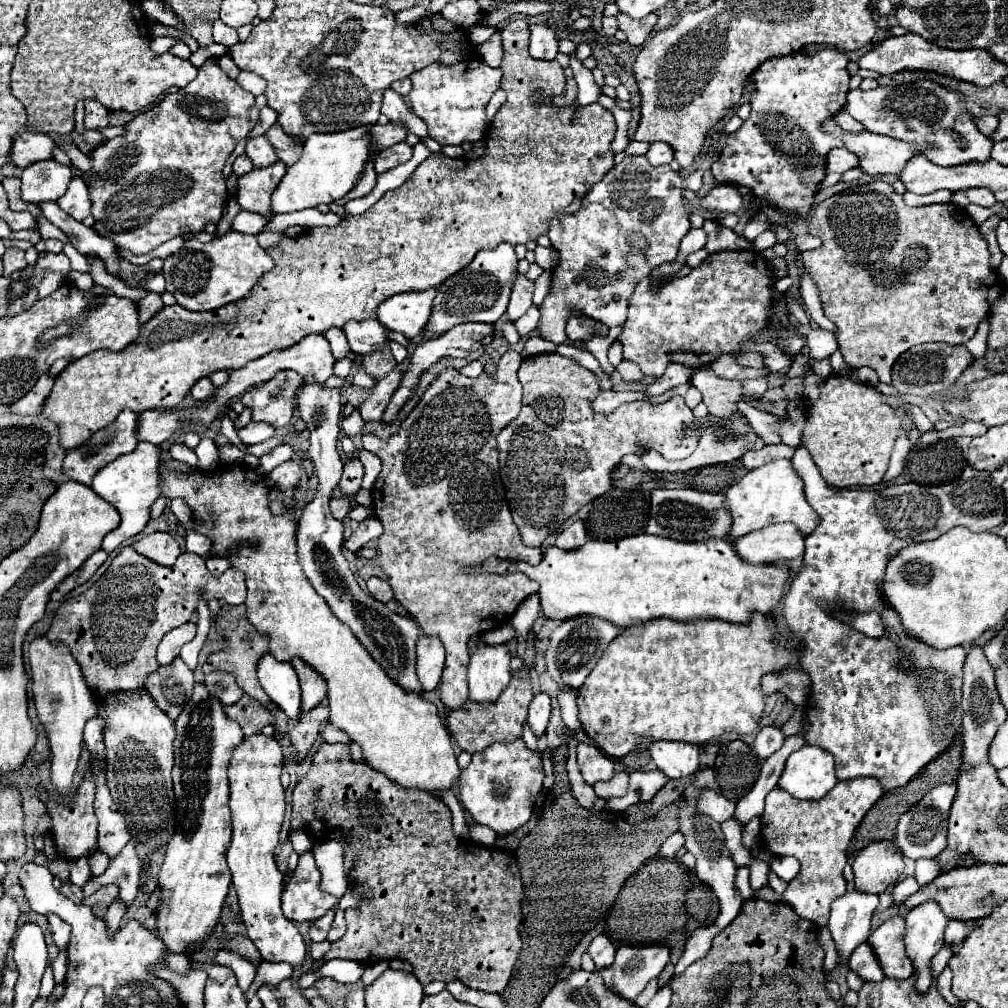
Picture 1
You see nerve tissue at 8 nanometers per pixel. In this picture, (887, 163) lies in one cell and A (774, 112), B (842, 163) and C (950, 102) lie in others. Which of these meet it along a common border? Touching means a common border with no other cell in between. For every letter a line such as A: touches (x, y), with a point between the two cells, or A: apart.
A: touches (829, 134)
B: touches (853, 153)
C: touches (895, 139)

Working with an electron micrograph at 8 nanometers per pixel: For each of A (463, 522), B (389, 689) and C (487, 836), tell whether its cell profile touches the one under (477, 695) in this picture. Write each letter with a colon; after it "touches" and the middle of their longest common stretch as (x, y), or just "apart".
A: touches (466, 675)
B: apart
C: apart

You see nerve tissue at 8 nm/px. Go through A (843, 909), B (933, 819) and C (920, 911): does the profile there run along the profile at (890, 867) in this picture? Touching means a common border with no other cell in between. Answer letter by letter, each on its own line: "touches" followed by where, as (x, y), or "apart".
A: touches (866, 891)
B: touches (897, 848)
C: apart

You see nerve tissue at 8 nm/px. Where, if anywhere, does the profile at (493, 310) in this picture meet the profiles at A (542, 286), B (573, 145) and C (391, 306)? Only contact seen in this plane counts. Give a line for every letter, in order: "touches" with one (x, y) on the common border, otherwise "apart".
A: apart
B: touches (473, 258)
C: touches (432, 309)

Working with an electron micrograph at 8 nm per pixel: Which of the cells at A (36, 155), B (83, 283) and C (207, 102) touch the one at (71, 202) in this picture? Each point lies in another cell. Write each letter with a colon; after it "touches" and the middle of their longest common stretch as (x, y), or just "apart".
A: apart
B: apart
C: touches (89, 198)

